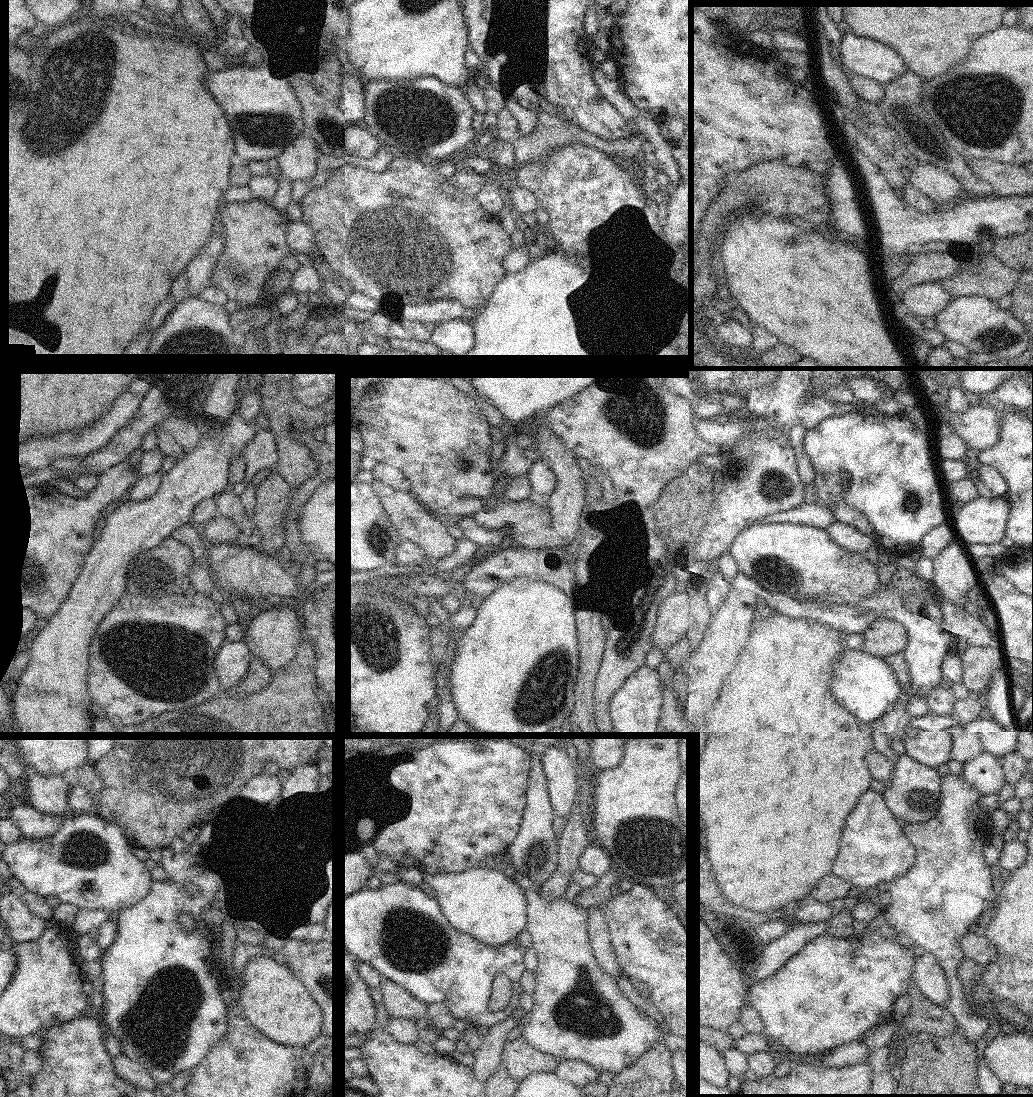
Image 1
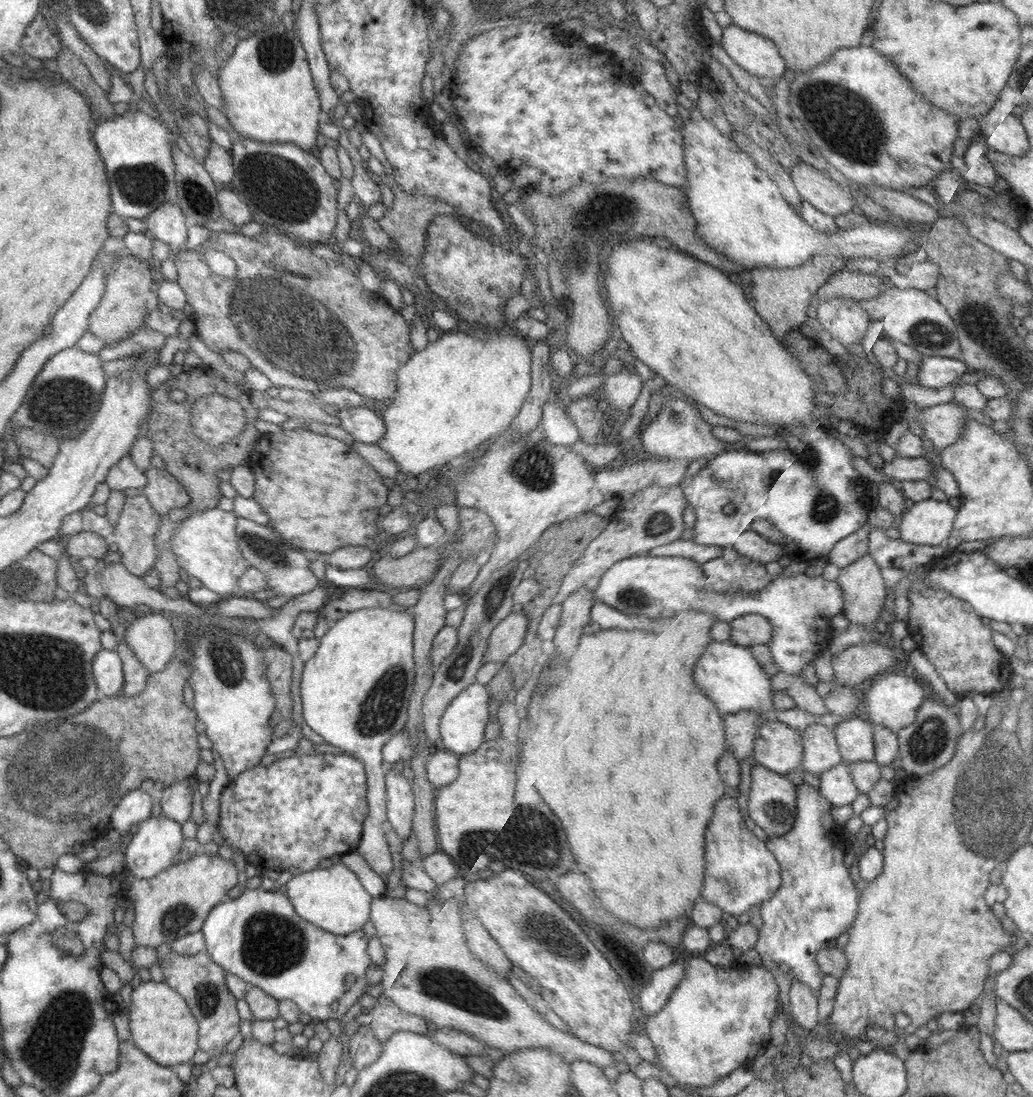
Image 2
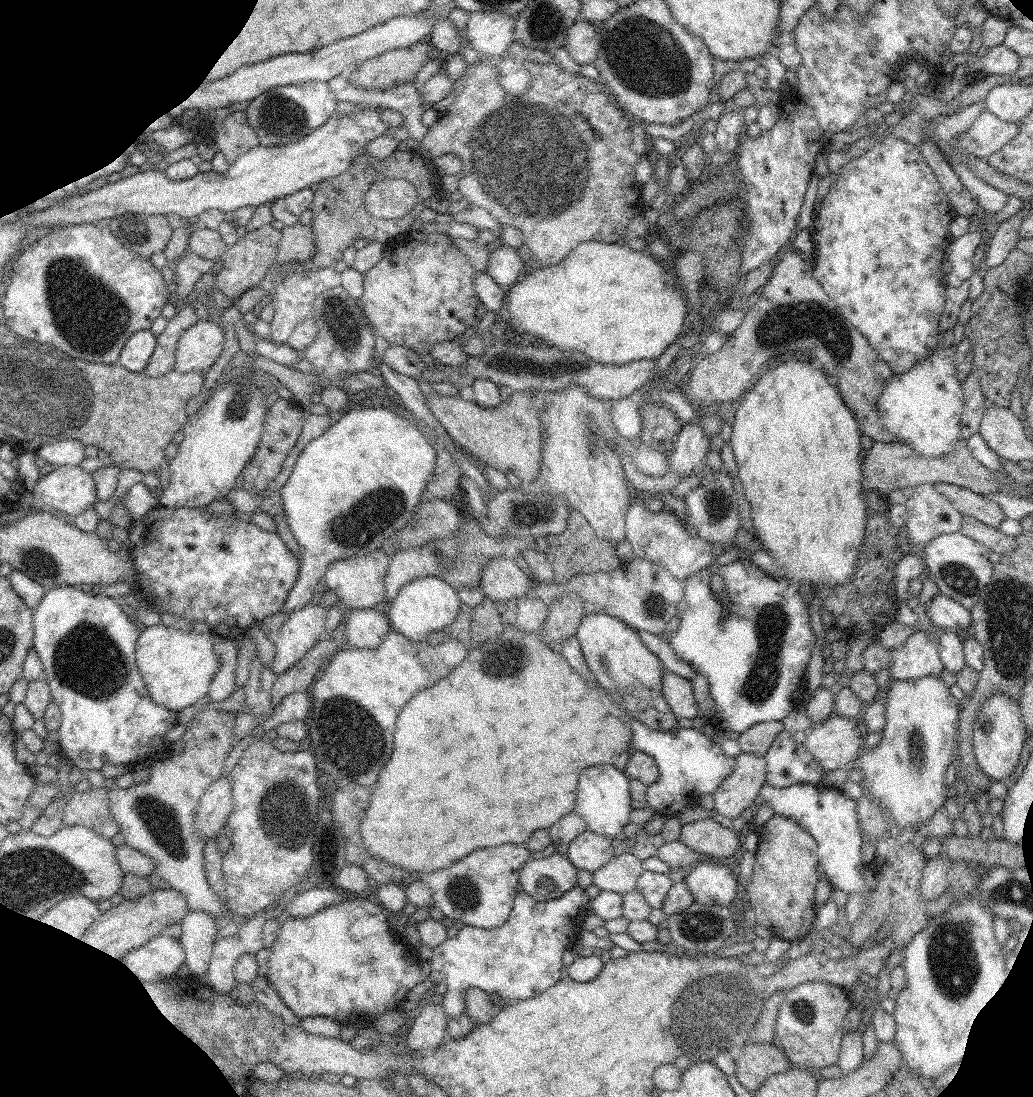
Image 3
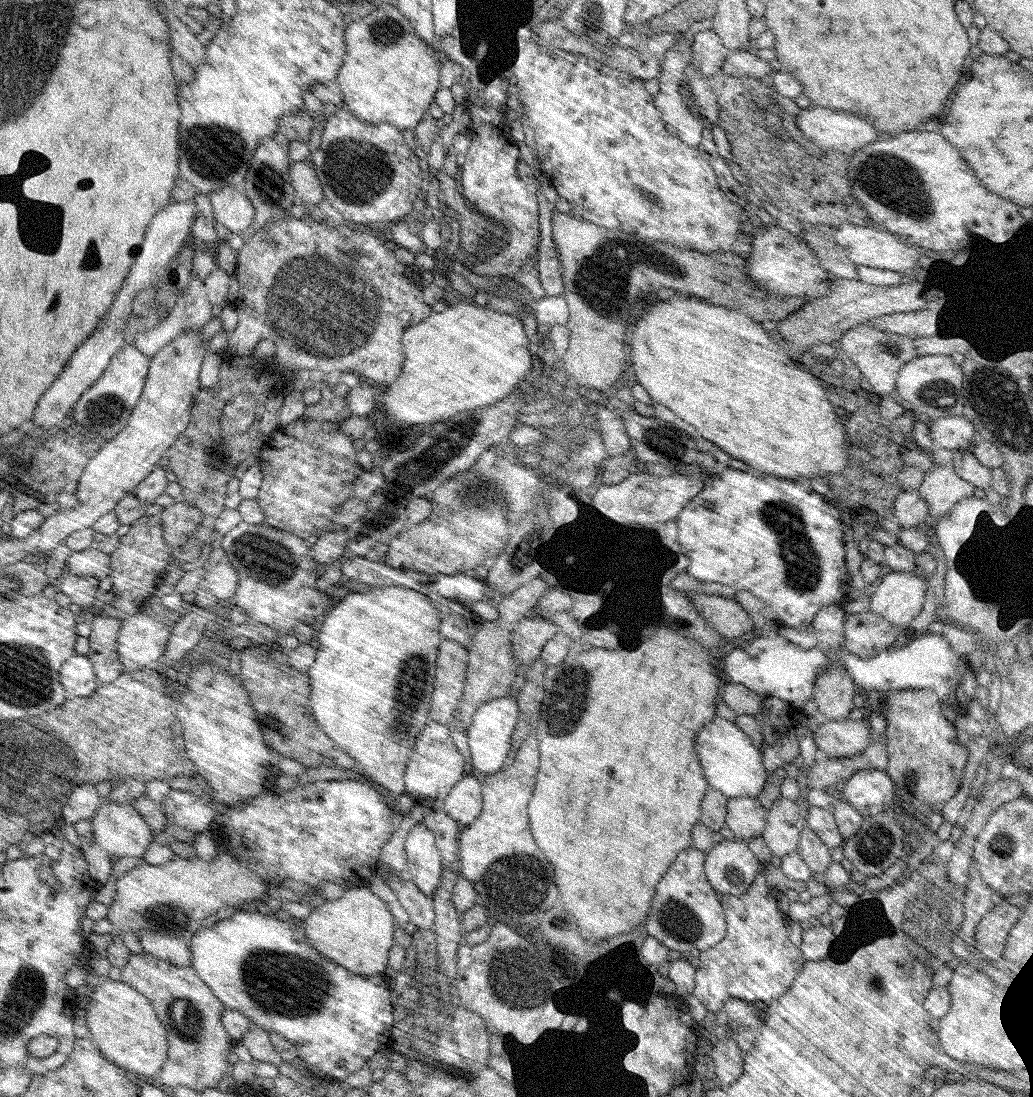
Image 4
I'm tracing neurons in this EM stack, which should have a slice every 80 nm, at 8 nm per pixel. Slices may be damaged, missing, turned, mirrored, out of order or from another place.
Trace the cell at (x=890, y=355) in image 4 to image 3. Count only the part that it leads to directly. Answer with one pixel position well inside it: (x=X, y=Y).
(x=930, y=514)

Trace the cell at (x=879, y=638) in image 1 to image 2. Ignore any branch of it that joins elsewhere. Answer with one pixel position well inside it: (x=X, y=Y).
(x=751, y=630)

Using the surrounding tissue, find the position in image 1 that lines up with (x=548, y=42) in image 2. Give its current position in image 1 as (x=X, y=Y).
(x=713, y=32)

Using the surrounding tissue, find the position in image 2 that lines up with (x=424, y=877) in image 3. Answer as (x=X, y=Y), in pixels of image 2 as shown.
(x=698, y=902)

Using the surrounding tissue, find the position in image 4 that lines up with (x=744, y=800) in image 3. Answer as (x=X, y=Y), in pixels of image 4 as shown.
(x=845, y=686)

